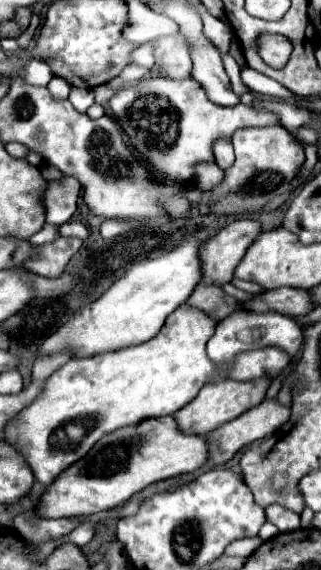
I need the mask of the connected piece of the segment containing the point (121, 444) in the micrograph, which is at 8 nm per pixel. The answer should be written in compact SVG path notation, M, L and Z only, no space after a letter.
M174 416L148 418L132 426L118 428L100 438L88 456L72 464L40 498L38 514L42 518L72 518L96 514L102 510L72 508L118 508L148 484L202 468L208 460L206 436L182 434Z

